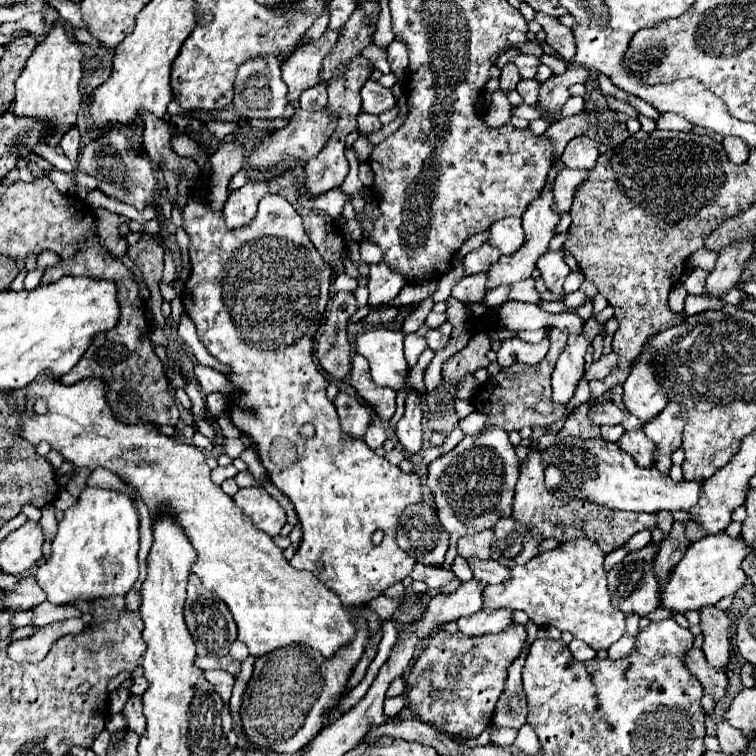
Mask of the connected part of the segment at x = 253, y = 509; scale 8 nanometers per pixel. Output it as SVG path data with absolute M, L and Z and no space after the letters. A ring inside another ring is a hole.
M242 487L232 499L252 519L256 529L268 535L278 535L286 523L284 509L262 487Z

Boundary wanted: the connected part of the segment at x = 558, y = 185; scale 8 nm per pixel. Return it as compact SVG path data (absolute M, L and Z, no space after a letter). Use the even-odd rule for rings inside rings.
M562 169L556 177L554 183L554 201L558 205L558 213L564 213L570 209L574 193L578 189L578 185L586 179L590 171L580 171L580 169Z

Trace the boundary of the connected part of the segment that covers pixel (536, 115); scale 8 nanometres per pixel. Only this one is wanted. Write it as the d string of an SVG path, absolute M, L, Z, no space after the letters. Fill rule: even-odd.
M524 103L518 107L514 107L514 115L518 115L518 117L528 121L542 119L542 111L536 105L530 106Z

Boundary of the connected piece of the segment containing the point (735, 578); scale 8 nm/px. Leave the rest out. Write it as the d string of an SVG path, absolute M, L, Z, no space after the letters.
M724 531L708 535L696 543L690 543L682 561L670 571L668 581L660 593L660 607L674 613L700 611L702 607L716 605L722 597L736 593L744 585L744 571L740 569L746 557L746 545L740 537L728 537Z

